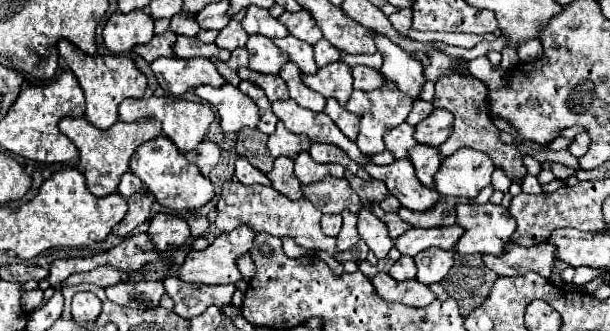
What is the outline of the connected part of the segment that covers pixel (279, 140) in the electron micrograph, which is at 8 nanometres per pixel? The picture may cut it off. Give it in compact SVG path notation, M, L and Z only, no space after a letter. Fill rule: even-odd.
M279 121L277 123L277 129L273 135L269 135L269 141L267 141L267 149L271 153L271 157L291 157L295 159L301 151L307 151L309 149L309 139L303 137L303 135L295 135L291 131L287 131L283 127L283 123Z

